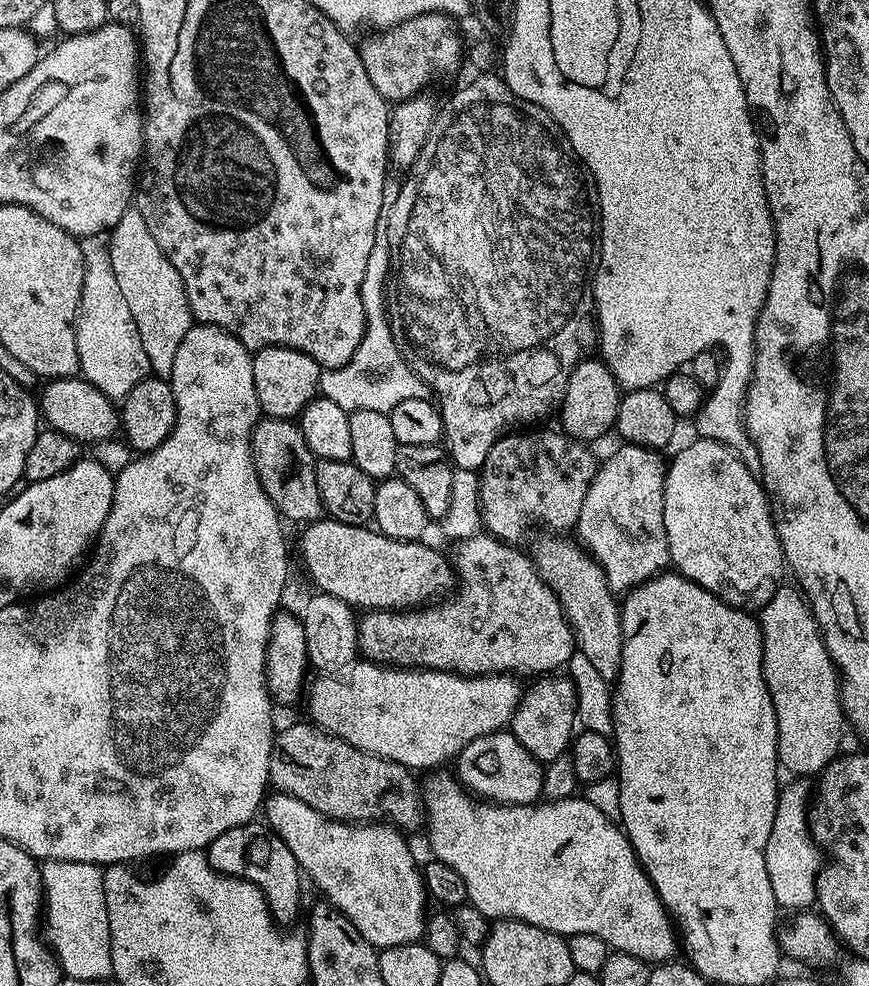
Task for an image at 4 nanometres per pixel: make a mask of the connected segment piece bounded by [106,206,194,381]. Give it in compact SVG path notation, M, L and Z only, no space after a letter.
M135 206L128 207L122 218L118 218L106 243L110 266L114 266L114 279L122 290L122 298L126 298L126 306L130 306L134 326L138 326L142 350L146 350L146 358L150 358L151 375L171 381L178 346L194 323L182 278L178 270L170 266L170 258L162 254L162 246L158 246L150 230L146 230L146 222Z

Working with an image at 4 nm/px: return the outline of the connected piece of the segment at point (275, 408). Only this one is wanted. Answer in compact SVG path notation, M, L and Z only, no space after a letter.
M274 344L270 348L259 349L253 355L252 369L254 370L254 394L258 394L260 410L264 416L292 420L299 417L305 406L317 399L320 392L321 366L305 352Z

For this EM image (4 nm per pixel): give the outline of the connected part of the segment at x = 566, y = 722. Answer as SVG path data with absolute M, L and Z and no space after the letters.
M548 674L532 689L525 691L520 698L520 705L514 710L510 731L530 754L541 764L547 766L554 758L565 755L569 751L577 731L575 686L564 674Z

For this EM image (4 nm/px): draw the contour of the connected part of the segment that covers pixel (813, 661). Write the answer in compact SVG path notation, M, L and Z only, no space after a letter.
M780 586L759 609L760 633L764 639L762 666L778 722L779 767L793 772L793 777L811 778L823 772L841 751L840 731L846 728L846 717L840 704L836 666L820 637L812 608L799 587L791 587Z

